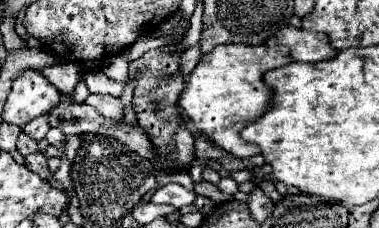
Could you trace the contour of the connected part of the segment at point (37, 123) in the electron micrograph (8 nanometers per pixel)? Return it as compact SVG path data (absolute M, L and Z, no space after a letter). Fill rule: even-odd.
M43 114L43 116L39 116L39 118L35 118L35 120L31 120L31 122L27 122L25 126L23 126L23 132L29 136L29 138L33 138L33 140L43 140L45 138L45 134L49 132L49 122L47 122L47 114Z

